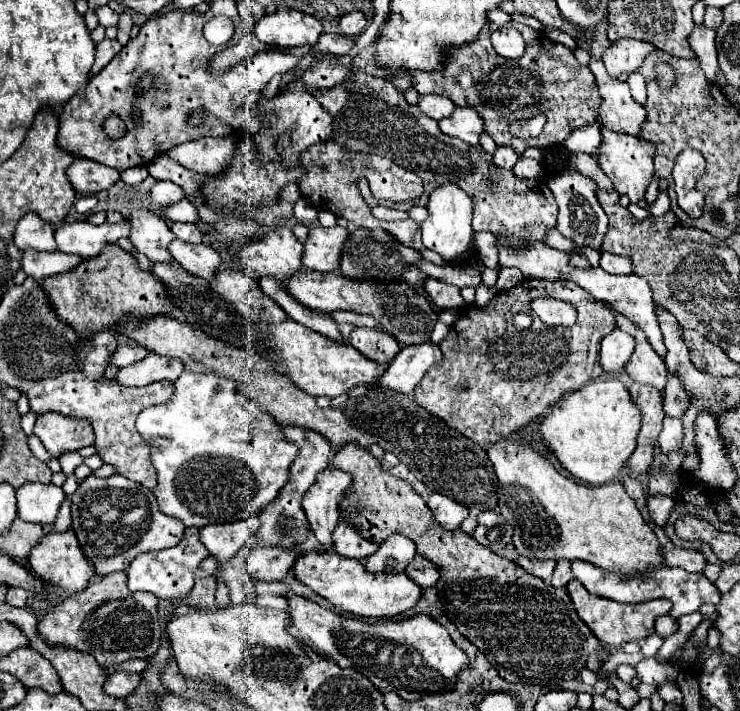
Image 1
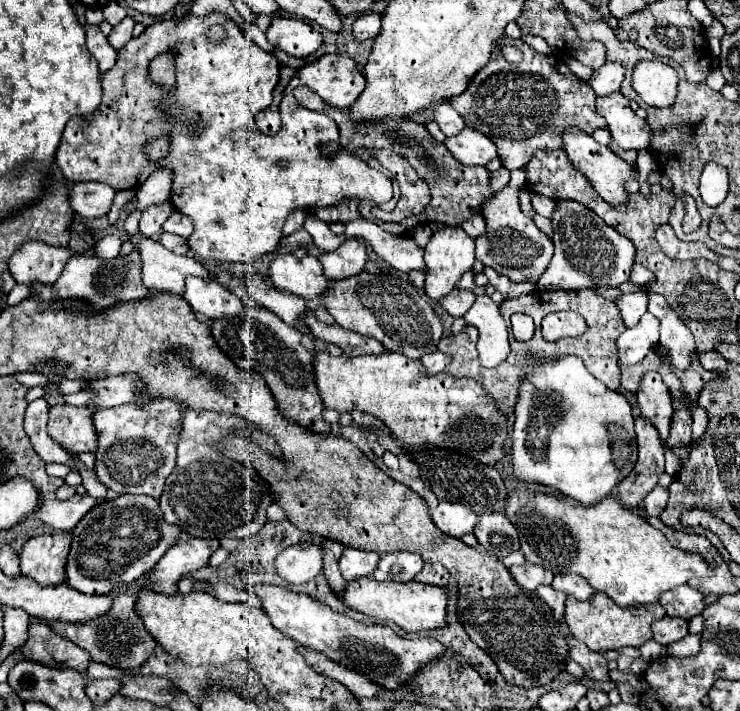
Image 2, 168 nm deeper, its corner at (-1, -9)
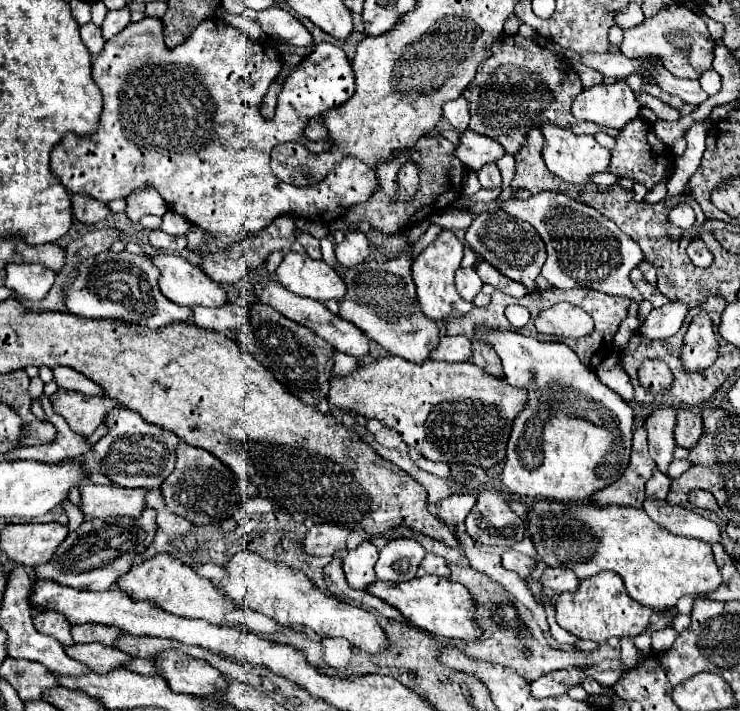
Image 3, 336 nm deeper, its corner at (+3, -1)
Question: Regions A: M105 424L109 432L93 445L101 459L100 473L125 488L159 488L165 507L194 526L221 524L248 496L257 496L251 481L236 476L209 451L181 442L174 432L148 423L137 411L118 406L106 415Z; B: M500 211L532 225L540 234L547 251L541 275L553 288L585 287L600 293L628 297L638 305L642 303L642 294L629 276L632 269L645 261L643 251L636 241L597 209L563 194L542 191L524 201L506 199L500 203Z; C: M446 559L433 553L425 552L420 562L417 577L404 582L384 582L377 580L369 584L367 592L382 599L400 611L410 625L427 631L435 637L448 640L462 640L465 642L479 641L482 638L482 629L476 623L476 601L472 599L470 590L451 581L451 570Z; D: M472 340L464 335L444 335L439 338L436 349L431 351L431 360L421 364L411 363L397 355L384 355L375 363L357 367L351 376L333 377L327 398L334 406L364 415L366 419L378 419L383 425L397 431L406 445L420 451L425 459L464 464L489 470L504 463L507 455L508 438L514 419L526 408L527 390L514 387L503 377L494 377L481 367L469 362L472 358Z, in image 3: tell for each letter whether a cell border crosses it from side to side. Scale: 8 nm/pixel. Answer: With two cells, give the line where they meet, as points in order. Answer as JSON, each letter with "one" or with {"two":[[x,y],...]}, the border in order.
{"A":{"two":[[180,441],[175,449],[176,459],[173,471],[158,487]]},"B":"one","C":{"two":[[417,576],[434,574],[448,578]]},"D":{"two":[[431,360],[450,362],[468,362]]}}

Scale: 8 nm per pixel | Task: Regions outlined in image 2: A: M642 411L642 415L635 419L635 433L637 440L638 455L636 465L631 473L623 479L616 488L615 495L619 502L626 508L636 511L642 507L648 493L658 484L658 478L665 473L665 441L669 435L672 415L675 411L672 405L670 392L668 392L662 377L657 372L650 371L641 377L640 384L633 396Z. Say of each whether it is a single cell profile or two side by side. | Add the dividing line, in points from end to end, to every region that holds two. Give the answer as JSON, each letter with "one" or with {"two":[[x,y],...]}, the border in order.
{"A":{"two":[[641,415],[655,427],[663,443]]}}

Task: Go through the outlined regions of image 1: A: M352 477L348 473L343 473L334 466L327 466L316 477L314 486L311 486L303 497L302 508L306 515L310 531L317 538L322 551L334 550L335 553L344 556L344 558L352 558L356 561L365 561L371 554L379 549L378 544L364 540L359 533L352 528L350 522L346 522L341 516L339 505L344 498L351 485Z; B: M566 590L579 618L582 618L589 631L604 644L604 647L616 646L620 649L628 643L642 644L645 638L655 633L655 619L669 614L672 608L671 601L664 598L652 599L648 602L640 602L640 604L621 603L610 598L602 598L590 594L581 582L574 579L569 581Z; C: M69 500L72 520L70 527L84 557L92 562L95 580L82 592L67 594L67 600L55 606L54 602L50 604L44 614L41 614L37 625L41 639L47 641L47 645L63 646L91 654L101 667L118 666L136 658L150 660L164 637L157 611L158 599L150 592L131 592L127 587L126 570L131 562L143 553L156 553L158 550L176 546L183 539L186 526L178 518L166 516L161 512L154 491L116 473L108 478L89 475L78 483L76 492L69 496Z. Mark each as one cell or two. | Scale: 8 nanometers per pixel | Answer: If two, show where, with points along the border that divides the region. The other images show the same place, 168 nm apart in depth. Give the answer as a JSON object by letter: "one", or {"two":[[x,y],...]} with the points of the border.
{"A":{"two":[[341,516],[331,535],[333,549]]},"B":"one","C":{"two":[[125,571],[109,573],[102,578],[95,579]]}}

